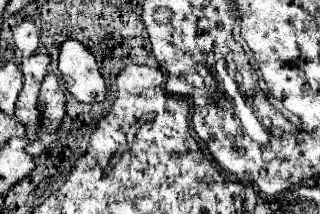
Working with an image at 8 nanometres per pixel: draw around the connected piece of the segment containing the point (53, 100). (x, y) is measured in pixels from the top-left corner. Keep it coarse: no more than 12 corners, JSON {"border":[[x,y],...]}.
{"border":[[57,76],[41,84],[39,138],[27,148],[39,156],[57,140],[67,114]]}

